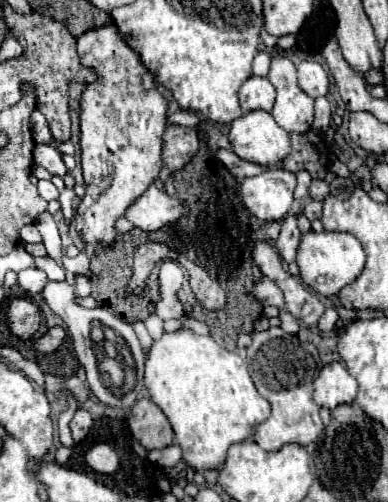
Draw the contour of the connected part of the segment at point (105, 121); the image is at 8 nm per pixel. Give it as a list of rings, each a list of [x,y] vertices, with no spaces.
[[[113,24],[85,32],[77,38],[77,52],[83,66],[97,70],[97,82],[89,84],[81,96],[81,164],[87,192],[75,212],[75,228],[85,244],[109,246],[117,238],[115,222],[123,218],[131,202],[139,198],[159,176],[163,166],[161,146],[167,126],[167,100],[157,92],[155,76],[141,64],[141,58],[119,36]]]

